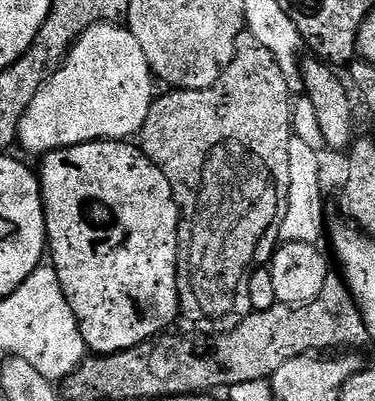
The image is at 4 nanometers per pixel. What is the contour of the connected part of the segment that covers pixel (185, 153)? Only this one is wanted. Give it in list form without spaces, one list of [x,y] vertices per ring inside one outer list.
[[[243,31],[235,43],[235,56],[231,63],[219,75],[219,79],[211,87],[206,89],[173,89],[156,98],[153,106],[149,108],[147,119],[143,123],[139,134],[139,148],[157,164],[159,171],[167,175],[167,183],[171,183],[173,198],[177,204],[177,210],[181,216],[181,222],[177,228],[177,290],[179,291],[179,303],[181,311],[180,320],[190,325],[192,332],[197,335],[214,337],[217,333],[226,333],[243,319],[247,319],[254,312],[251,303],[251,287],[249,276],[253,274],[255,267],[265,267],[270,264],[271,258],[279,248],[281,241],[281,224],[283,215],[287,215],[287,203],[289,202],[289,188],[291,187],[291,167],[289,166],[289,145],[293,142],[293,105],[289,84],[279,67],[277,57],[255,39],[248,31]]]

